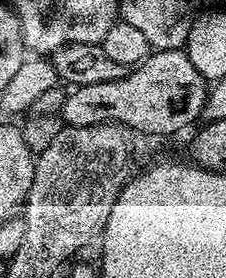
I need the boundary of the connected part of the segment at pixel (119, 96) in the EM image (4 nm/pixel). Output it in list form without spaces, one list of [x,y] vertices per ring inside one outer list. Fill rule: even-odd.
[[[155,50],[142,64],[116,81],[73,88],[67,94],[60,118],[67,127],[123,123],[135,133],[174,135],[185,127],[193,128],[202,119],[207,92],[208,81],[192,65],[185,50]]]

